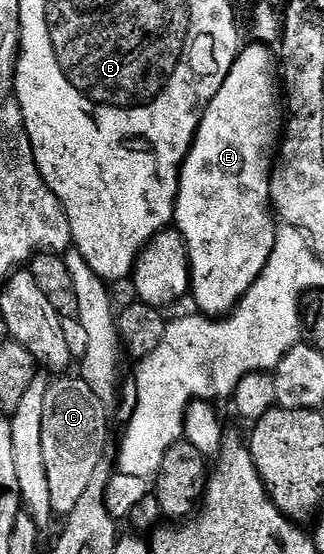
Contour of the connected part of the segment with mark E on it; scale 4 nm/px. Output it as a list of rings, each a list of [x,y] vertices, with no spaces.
[[[251,42],[251,47],[243,46],[238,52],[236,61],[224,77],[224,85],[220,85],[220,93],[212,97],[208,109],[198,126],[198,132],[194,138],[194,144],[186,154],[186,160],[182,162],[182,173],[178,177],[178,203],[174,207],[174,223],[176,229],[184,237],[186,248],[190,254],[190,290],[192,300],[199,312],[211,317],[225,317],[238,306],[239,301],[245,297],[250,287],[260,277],[261,271],[268,265],[269,255],[273,253],[273,245],[276,230],[276,215],[270,202],[270,177],[272,174],[272,160],[280,147],[280,140],[284,135],[284,99],[280,94],[280,67],[276,62],[269,46],[259,42]]]

